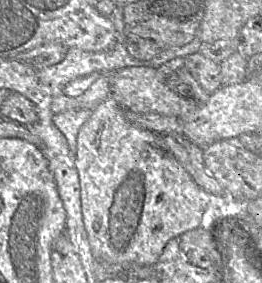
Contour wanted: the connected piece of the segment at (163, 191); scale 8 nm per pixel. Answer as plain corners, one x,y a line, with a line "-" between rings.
111,96
100,103
92,111
92,114
86,122
81,126
77,134
77,147
74,161
79,175
83,221
88,233
88,241
93,256
99,262
135,263
141,266
153,265
158,261
166,244
172,238
178,238
187,231
201,227
205,221
205,211
207,210
211,196
213,195
210,195
195,183
190,174
173,156
168,146
158,134
130,122
126,116
126,110

